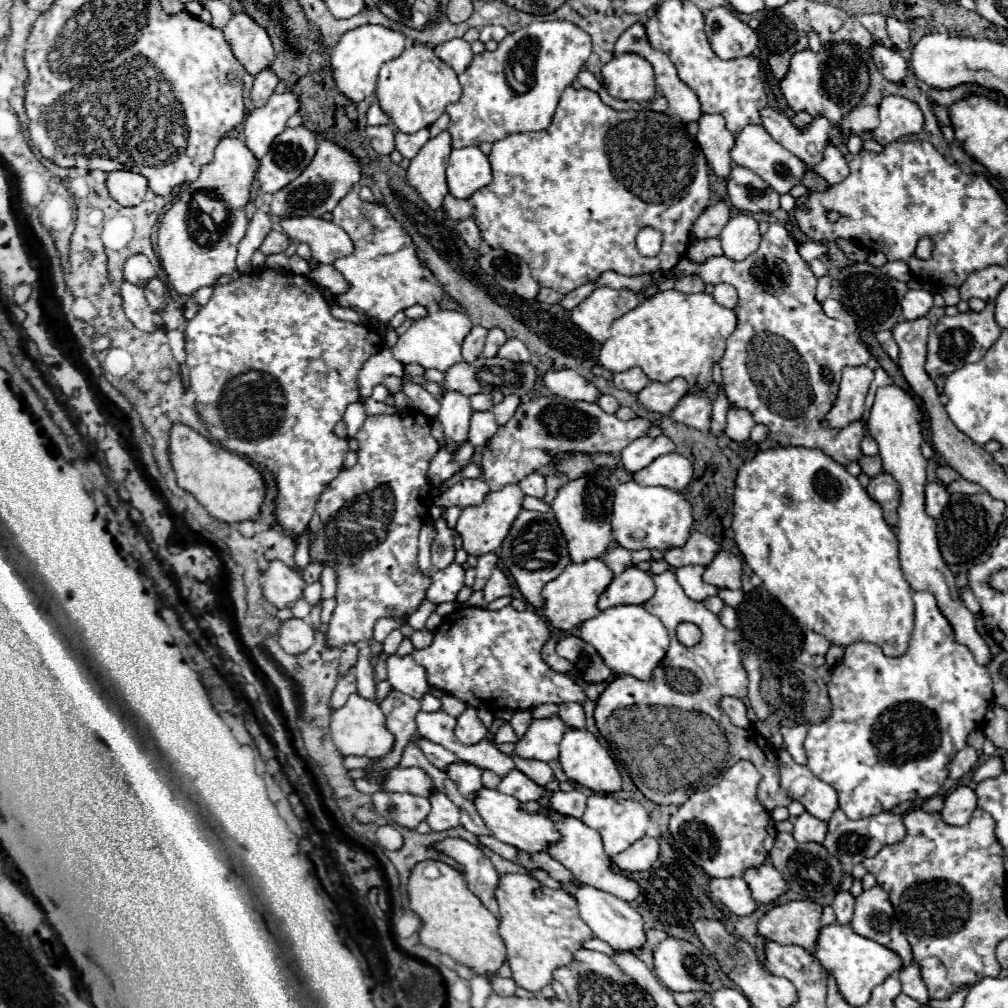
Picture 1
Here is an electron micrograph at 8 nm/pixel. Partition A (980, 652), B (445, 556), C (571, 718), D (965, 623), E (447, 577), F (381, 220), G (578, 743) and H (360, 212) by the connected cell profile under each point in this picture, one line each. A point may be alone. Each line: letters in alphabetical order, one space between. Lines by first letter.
A D
B
C
E
F H
G

